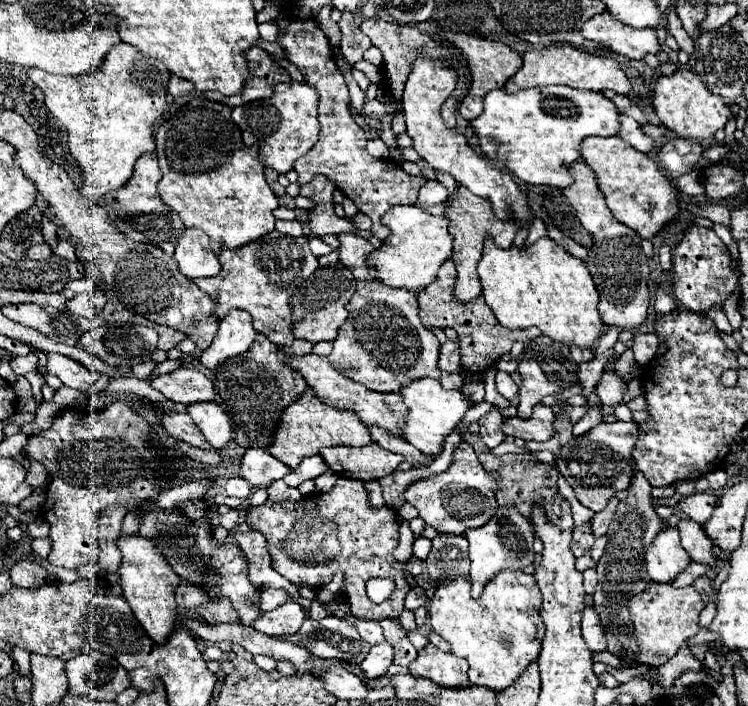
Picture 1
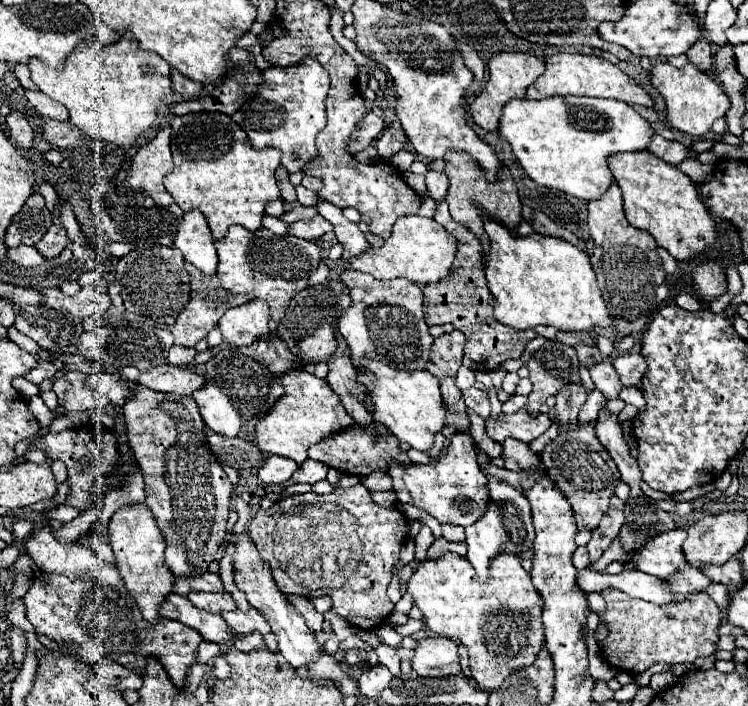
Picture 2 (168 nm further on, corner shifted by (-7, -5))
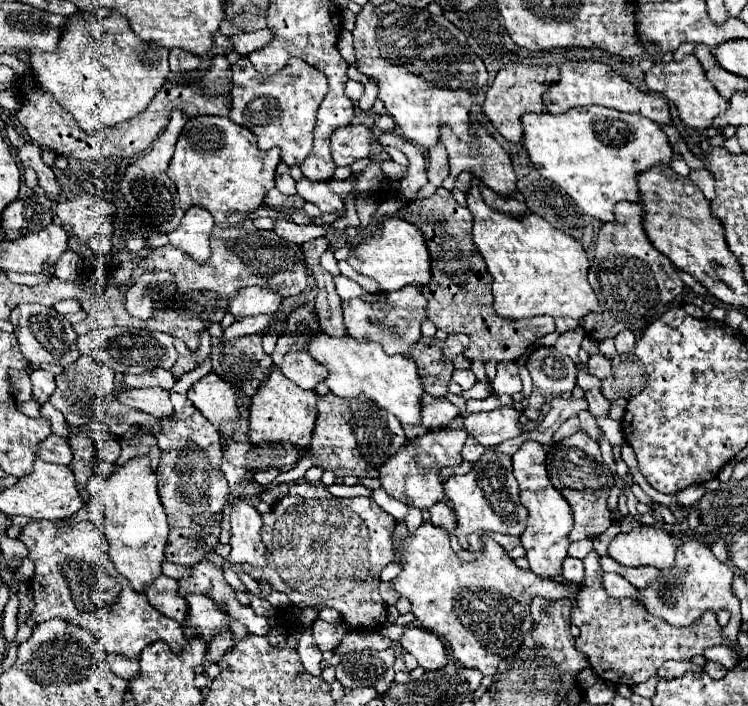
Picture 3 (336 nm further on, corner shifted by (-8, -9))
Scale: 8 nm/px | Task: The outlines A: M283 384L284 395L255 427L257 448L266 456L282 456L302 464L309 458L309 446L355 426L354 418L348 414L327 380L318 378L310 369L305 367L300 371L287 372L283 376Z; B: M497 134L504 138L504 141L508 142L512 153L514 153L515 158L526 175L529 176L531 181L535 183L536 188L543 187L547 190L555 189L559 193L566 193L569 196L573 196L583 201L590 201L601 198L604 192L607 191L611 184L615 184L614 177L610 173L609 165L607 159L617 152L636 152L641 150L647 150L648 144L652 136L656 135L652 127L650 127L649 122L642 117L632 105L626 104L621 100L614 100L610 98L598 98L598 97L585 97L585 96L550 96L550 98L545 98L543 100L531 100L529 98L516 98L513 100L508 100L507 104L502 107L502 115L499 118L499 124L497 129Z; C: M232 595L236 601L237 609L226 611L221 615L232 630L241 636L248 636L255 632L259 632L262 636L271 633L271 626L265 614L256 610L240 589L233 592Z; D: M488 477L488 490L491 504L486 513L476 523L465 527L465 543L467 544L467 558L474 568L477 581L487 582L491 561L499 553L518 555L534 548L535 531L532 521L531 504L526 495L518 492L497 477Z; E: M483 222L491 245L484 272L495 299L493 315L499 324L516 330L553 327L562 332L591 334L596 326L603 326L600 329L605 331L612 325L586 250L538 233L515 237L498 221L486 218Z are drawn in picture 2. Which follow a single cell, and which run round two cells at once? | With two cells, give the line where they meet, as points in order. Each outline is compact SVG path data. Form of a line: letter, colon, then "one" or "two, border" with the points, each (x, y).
A: one
B: one
C: one
D: one
E: one

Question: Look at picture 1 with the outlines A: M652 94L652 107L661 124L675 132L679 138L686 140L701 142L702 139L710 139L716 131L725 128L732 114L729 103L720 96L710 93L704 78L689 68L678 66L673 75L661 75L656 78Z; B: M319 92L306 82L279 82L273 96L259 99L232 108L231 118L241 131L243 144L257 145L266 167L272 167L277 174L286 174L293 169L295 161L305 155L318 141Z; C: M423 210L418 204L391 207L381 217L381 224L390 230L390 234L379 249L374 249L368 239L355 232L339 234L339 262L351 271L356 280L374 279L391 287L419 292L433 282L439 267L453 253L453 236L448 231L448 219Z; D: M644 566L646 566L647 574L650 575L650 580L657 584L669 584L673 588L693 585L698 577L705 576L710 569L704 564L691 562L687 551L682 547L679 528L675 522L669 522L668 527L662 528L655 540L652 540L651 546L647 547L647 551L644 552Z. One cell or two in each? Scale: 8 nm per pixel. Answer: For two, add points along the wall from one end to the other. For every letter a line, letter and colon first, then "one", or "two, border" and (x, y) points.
A: one
B: one
C: two, border (374, 249), (366, 262), (373, 269), (375, 279)
D: two, border (692, 562), (679, 573), (668, 583)

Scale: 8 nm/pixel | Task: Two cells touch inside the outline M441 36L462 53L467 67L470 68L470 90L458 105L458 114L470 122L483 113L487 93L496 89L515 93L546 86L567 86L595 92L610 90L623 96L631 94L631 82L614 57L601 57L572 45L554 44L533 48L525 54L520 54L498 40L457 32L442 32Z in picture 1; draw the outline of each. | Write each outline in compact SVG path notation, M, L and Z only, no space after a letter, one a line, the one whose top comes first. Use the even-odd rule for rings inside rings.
M442 32L441 36L447 42L451 42L456 50L462 53L467 67L470 68L470 90L462 101L460 101L458 114L461 114L467 121L474 121L483 113L484 99L487 93L496 89L504 90L507 81L523 67L522 54L498 40L489 40L457 32Z
M550 45L533 48L522 54L523 67L507 81L504 90L515 93L521 90L546 86L567 86L595 92L613 91L623 96L631 94L632 85L614 57L601 57L582 51L572 45Z

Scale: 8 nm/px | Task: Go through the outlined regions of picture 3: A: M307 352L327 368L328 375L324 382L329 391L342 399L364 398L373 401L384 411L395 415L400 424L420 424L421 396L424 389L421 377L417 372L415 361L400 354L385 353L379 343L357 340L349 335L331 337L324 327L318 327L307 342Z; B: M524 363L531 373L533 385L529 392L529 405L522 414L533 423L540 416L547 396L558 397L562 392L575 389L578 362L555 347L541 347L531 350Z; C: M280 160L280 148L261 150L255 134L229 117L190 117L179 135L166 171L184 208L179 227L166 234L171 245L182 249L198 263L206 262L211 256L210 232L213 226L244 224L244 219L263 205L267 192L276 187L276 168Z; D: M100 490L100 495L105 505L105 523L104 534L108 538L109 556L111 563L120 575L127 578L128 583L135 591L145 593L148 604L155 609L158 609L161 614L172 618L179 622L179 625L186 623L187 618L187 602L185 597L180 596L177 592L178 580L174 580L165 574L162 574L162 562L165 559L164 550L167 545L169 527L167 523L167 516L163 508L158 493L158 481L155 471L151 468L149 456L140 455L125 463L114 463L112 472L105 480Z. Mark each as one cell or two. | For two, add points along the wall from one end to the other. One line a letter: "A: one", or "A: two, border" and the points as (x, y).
A: one
B: one
C: two, border (184, 211), (191, 205), (201, 205), (212, 216), (214, 224)
D: two, border (162, 574), (151, 581), (142, 590), (143, 592)

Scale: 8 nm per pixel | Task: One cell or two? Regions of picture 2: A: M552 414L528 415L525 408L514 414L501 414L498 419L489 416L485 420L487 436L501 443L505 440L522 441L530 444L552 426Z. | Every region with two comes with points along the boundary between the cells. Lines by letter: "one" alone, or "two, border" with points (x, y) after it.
A: one

